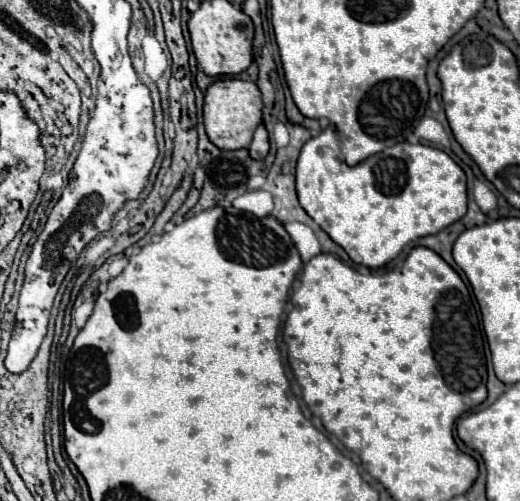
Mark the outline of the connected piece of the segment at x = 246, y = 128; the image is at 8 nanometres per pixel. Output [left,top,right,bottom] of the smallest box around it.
[203,78,263,150]

